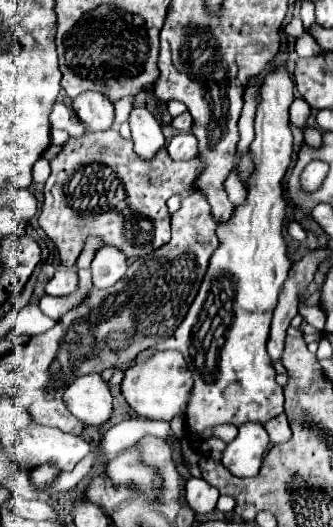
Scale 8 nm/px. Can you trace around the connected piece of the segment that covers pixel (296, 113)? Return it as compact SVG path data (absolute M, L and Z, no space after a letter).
M298 98L292 102L290 106L290 122L296 126L296 128L304 128L306 122L308 122L308 116L310 116L310 106L306 100Z

